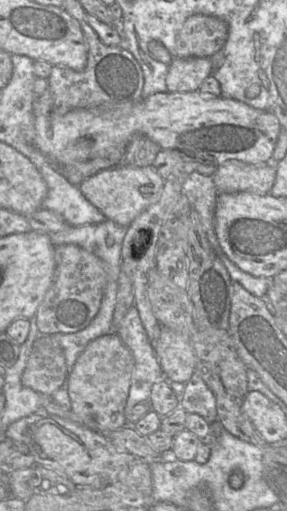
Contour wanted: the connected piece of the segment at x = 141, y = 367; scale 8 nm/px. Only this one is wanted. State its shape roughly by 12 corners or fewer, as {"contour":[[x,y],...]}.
{"contour":[[134,305],[117,335],[134,360],[127,409],[167,379]]}

